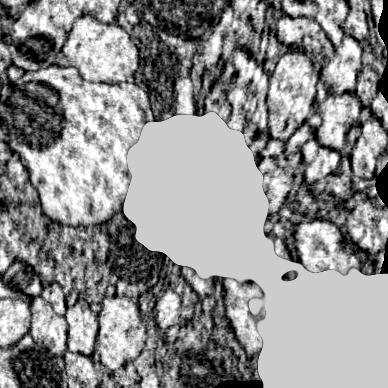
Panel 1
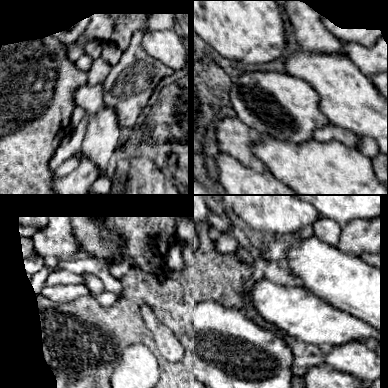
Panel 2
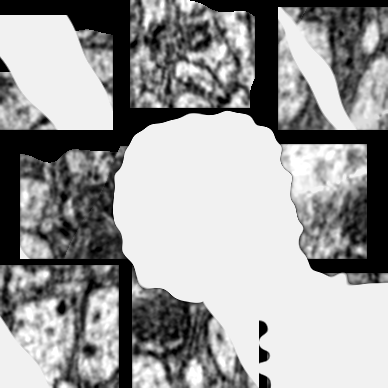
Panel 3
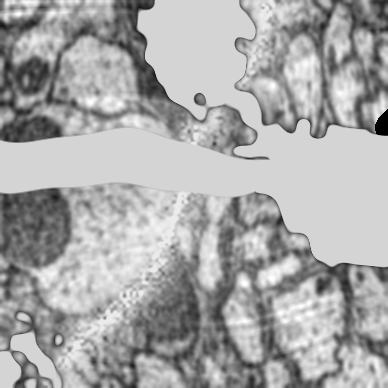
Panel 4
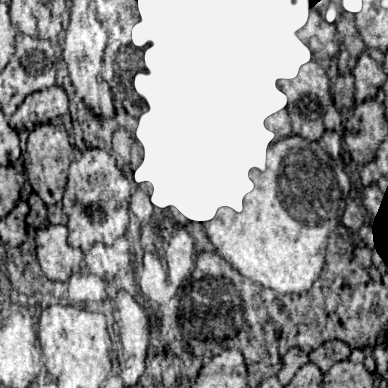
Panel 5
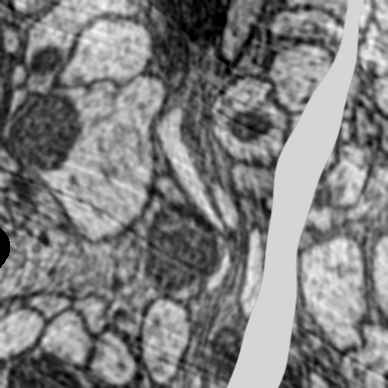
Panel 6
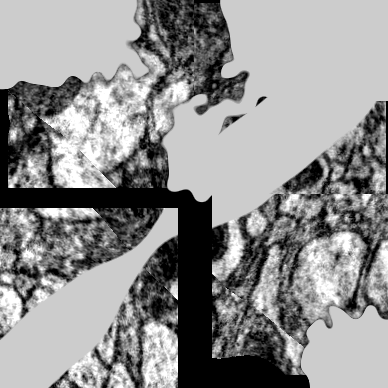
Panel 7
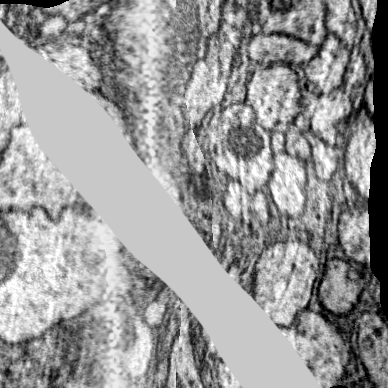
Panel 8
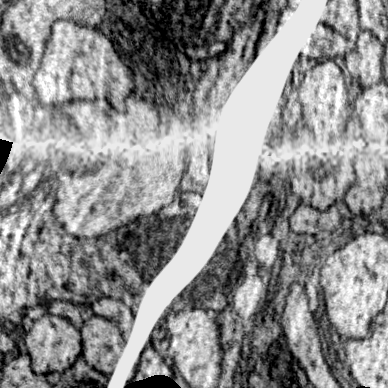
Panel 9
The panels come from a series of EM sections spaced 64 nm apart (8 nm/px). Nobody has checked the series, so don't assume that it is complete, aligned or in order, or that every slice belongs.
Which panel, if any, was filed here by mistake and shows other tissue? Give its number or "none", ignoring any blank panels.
2

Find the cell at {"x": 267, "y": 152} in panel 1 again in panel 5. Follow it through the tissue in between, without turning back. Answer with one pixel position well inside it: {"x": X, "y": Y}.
{"x": 54, "y": 213}

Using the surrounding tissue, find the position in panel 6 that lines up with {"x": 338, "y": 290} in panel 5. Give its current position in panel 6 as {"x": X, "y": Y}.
{"x": 59, "y": 238}

